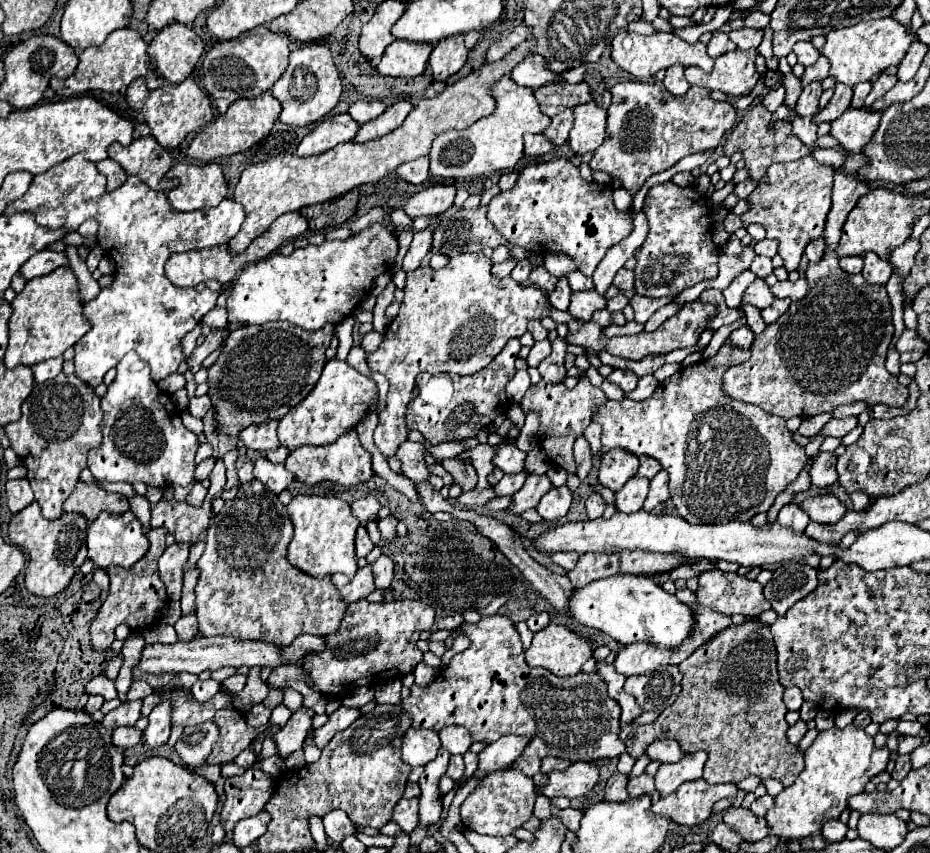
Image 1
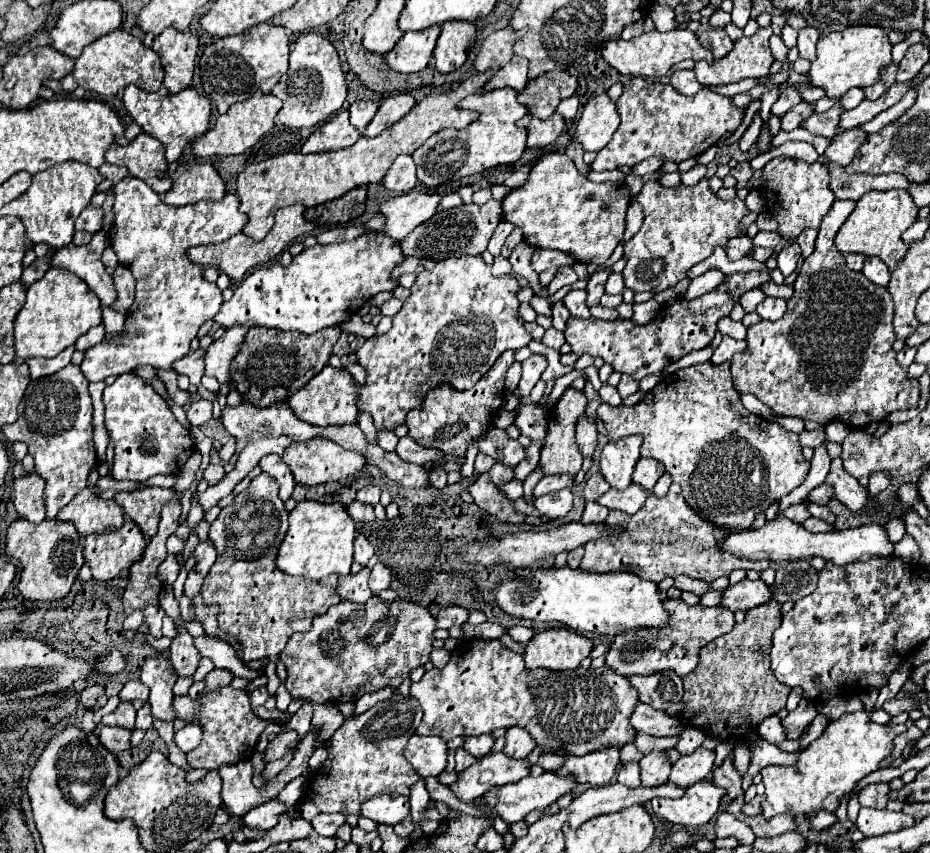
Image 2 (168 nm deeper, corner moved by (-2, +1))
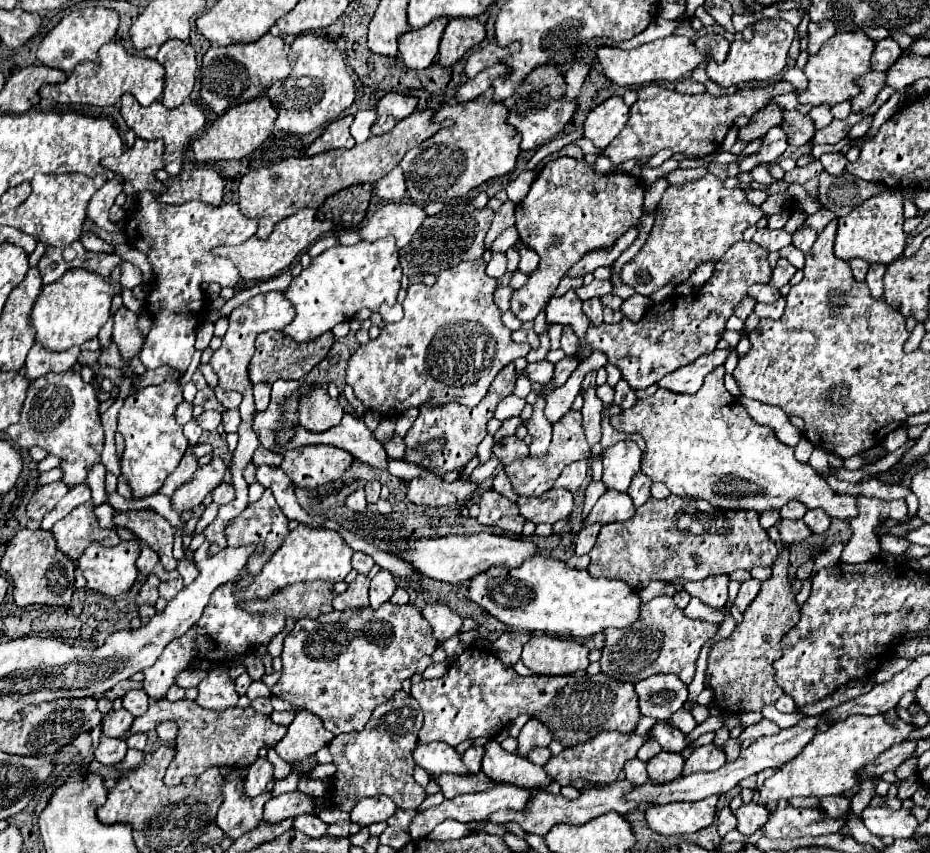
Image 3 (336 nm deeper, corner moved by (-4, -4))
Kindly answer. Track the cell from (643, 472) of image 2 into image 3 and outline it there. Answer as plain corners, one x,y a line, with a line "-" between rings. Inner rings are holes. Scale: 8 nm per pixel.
642,471
636,473
636,477
632,479
632,483
628,487
628,495
630,495
634,507
640,507
646,499
650,499
650,485
652,485
652,481
648,481
648,477

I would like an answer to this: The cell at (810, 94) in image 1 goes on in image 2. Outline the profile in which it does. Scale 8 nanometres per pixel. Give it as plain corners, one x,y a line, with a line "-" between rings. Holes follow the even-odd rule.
802,100
800,104
796,104
794,108
790,108
790,112
786,112
786,114
782,116
782,128
784,128
784,130
794,130
794,128
798,128
812,112
814,112
814,104

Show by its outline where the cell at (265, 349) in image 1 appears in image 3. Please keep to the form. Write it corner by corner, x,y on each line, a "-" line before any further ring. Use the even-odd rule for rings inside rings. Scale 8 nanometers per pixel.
282,331
260,333
260,337
256,337
256,353
248,367
250,381
252,383
272,383
278,377
302,379
314,365
318,365
328,355
332,343
334,343
334,335
330,331
324,333
320,339
308,341
308,343
296,343
296,341
292,341
292,337
284,335

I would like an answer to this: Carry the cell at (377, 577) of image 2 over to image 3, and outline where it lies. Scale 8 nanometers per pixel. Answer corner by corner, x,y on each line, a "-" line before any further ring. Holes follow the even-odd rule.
380,569
376,573
376,577
370,581
370,607
376,609
380,607
382,603
390,601
390,597
394,595
396,591
396,581
394,581
394,575
386,569

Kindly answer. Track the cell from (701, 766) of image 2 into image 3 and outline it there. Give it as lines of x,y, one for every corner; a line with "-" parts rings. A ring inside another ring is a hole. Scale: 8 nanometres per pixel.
708,743
708,745
696,747
692,751
692,755
686,759
686,765
684,765
684,771
682,773
684,775
692,775
696,771
716,771
724,763
726,763
724,749
716,747
714,743

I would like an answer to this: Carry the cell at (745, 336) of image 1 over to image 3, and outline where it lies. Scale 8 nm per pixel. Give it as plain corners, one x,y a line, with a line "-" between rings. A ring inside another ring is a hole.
716,349
704,357
700,355
696,361
662,377
658,381
658,387
670,389
674,393
696,393
702,387
704,377
718,365
724,365
726,357
728,357
728,351
722,351
722,349

